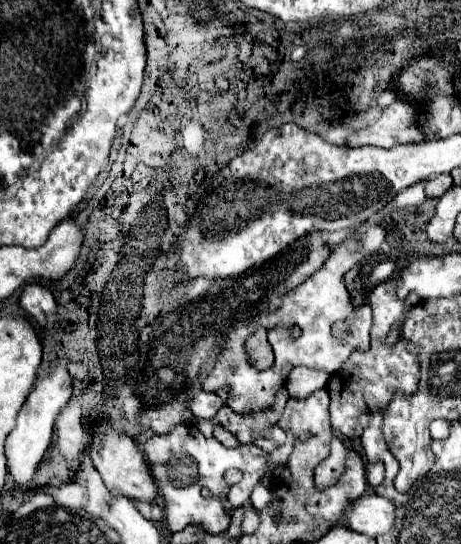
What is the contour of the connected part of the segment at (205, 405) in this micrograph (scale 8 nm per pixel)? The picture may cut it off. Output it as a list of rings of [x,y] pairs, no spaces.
[[[194,387],[190,393],[190,399],[188,399],[188,405],[196,417],[212,419],[218,413],[218,409],[222,407],[222,399],[216,393],[206,393],[206,391]]]

